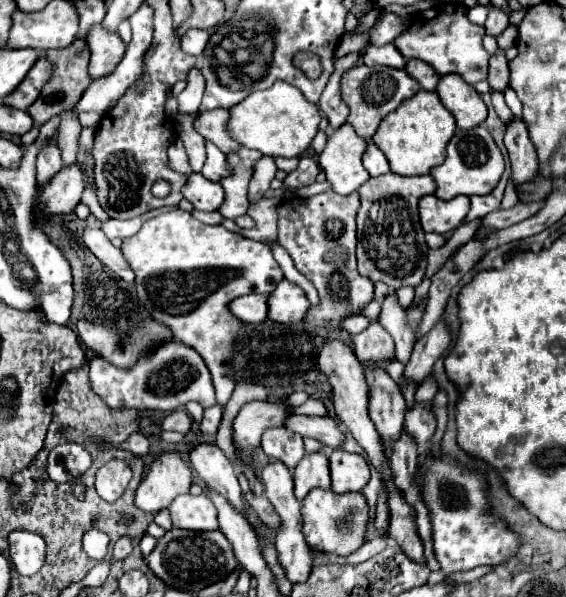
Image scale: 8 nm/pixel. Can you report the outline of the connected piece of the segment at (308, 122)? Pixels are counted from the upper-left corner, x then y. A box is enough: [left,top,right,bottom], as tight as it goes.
[226,81,322,157]

